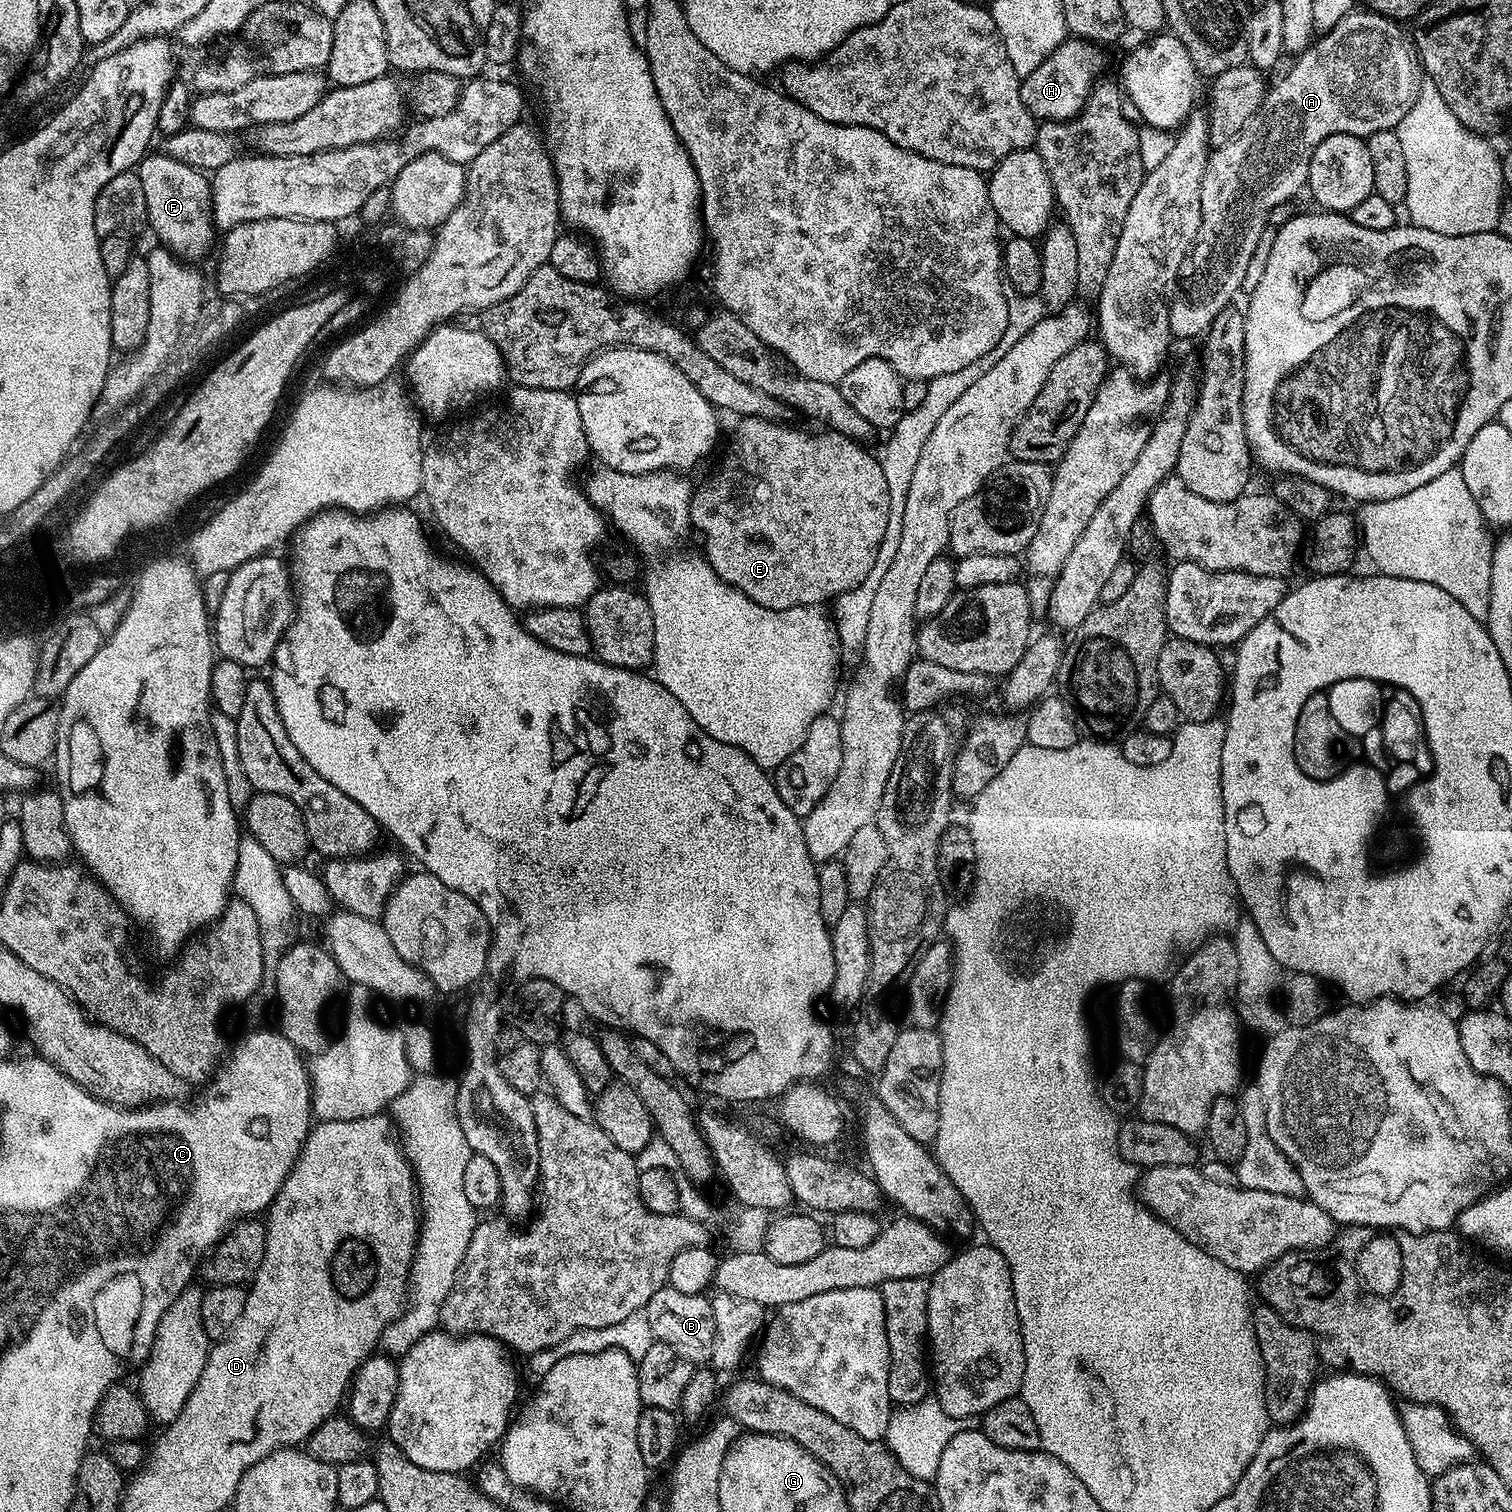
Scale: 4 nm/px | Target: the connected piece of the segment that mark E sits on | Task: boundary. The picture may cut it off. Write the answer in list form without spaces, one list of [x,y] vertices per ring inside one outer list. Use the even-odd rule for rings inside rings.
[[[746,416],[739,421],[736,433],[732,436],[732,445],[720,464],[720,469],[692,493],[690,501],[690,520],[698,531],[704,532],[704,548],[706,559],[713,570],[727,584],[734,586],[742,594],[746,594],[754,602],[766,606],[770,610],[786,610],[795,604],[810,604],[824,606],[835,601],[836,597],[861,586],[866,576],[874,567],[878,550],[885,537],[890,513],[890,492],[886,486],[881,461],[850,437],[827,434],[828,436],[810,436],[806,432],[798,432],[794,428],[783,428],[780,422],[763,420],[757,416]]]

